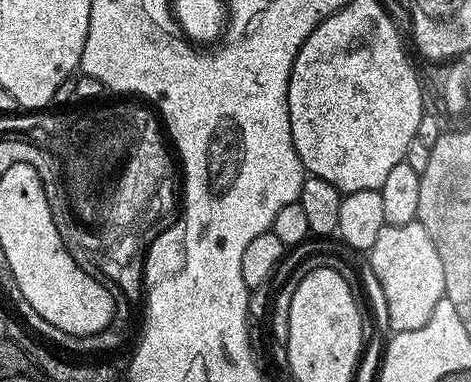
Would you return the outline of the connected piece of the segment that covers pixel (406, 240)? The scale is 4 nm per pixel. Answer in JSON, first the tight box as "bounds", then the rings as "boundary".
{"bounds":[366,222,445,332],"boundary":[[[418,222],[387,225],[374,238],[374,246],[368,249],[366,259],[380,283],[391,331],[409,332],[426,326],[430,314],[434,314],[434,306],[445,299],[442,262],[438,250],[434,250],[434,242],[430,242],[430,234]]]}

